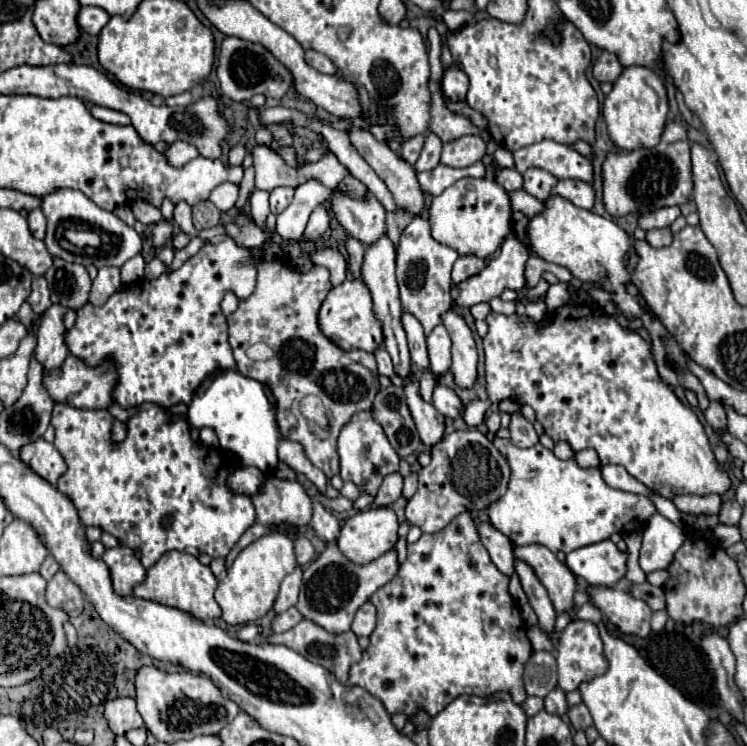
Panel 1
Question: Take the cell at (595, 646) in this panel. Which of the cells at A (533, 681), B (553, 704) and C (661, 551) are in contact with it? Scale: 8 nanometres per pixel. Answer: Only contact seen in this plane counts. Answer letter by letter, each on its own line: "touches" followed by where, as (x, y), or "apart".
A: touches (556, 668)
B: touches (561, 688)
C: apart

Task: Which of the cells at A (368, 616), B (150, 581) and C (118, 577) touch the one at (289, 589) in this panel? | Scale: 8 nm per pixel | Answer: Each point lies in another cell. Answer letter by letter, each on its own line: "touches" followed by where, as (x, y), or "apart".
A: apart
B: apart
C: apart

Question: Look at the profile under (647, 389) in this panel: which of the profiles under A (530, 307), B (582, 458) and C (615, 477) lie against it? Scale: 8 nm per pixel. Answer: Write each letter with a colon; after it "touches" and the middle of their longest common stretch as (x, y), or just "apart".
A: touches (527, 316)
B: touches (595, 450)
C: touches (629, 473)

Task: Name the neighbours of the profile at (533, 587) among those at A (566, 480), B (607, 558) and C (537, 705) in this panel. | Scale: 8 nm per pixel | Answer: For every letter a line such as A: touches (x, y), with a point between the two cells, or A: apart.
A: apart
B: apart
C: apart

